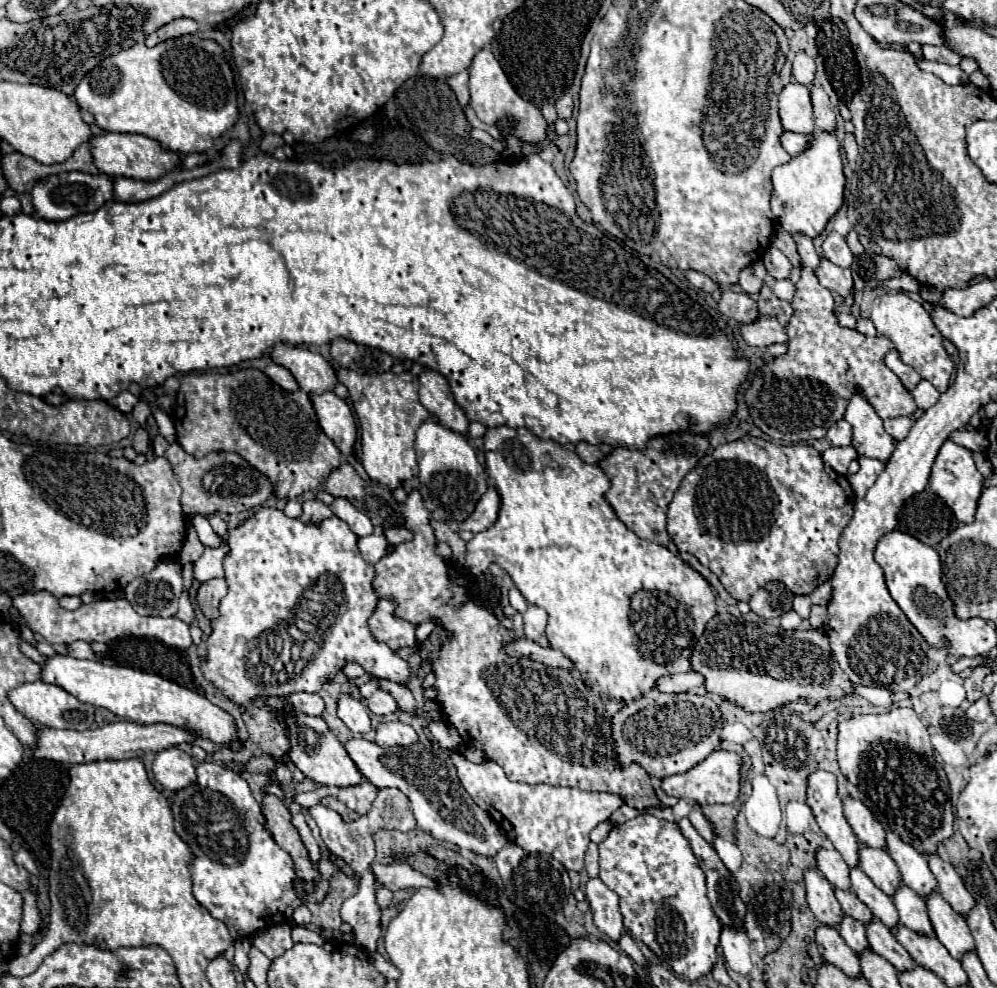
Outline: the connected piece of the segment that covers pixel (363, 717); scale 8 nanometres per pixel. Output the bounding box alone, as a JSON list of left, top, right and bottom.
[337,695,371,735]

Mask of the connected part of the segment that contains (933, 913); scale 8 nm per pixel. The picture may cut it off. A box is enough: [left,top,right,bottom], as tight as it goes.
[927,893,975,959]

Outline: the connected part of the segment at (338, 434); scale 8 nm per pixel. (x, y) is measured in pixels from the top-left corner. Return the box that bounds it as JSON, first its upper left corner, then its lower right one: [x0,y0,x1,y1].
[311,391,357,455]

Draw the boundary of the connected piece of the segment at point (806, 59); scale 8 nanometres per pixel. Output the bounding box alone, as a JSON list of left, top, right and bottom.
[793,51,815,85]

